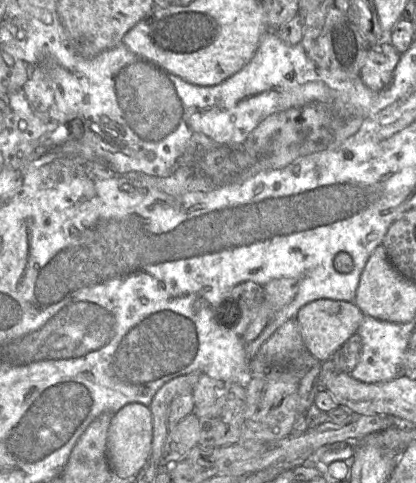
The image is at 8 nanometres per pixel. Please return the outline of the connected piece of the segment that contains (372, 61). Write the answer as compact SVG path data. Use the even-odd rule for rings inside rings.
M388 39L370 46L361 69L361 79L366 87L376 92L388 88L392 83L400 55Z

